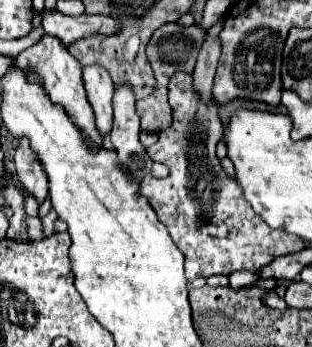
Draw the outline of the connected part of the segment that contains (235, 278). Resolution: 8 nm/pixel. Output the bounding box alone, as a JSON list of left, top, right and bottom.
[229,271,259,289]

